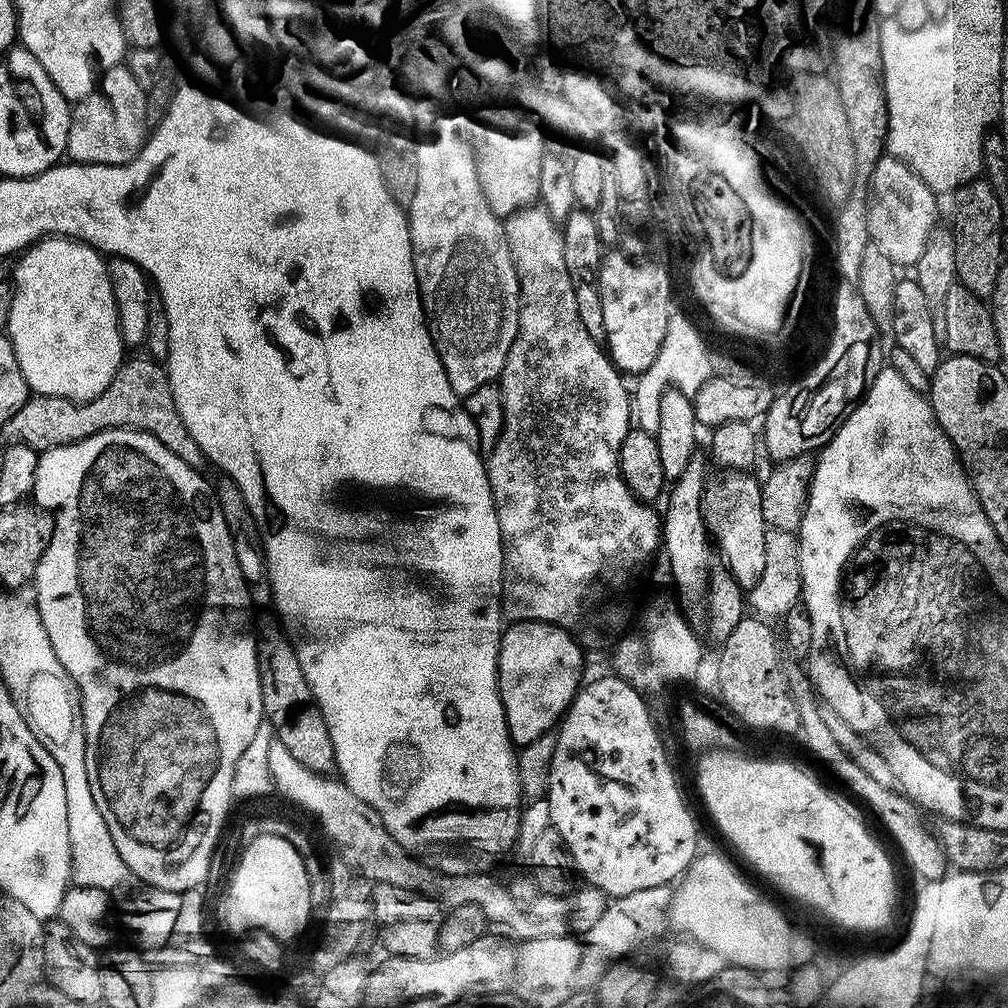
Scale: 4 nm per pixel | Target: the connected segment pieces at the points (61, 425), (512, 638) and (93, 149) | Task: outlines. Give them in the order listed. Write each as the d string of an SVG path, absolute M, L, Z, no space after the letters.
M125 363L120 373L114 378L114 382L102 393L97 404L91 404L88 408L74 408L70 404L64 404L60 400L49 400L47 398L33 398L22 410L18 421L27 439L33 445L41 449L57 448L74 442L82 442L91 436L97 436L103 432L119 432L121 430L143 430L157 436L164 443L169 444L175 452L183 453L189 447L188 435L184 433L184 427L180 419L176 417L176 411L172 409L172 399L168 393L168 381L164 379L163 371L159 367L151 368L148 364Z
M514 624L503 633L504 642L504 705L508 708L508 717L512 730L521 745L528 746L535 740L547 741L560 727L560 723L572 709L572 701L580 693L589 679L588 660L585 649L579 640L560 628L557 624Z
M117 58L117 60L109 66L107 71L104 72L102 78L95 83L95 86L88 90L83 96L77 97L71 103L68 110L68 151L66 153L67 159L71 161L73 165L83 166L85 168L127 168L129 164L133 163L141 155L140 152L140 131L145 131L144 124L144 87L138 82L136 75L132 70L131 63L127 59Z

